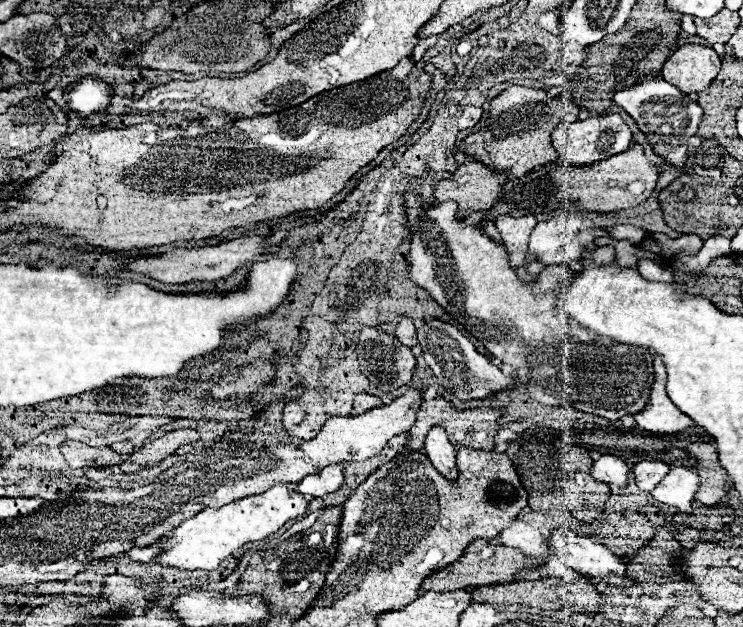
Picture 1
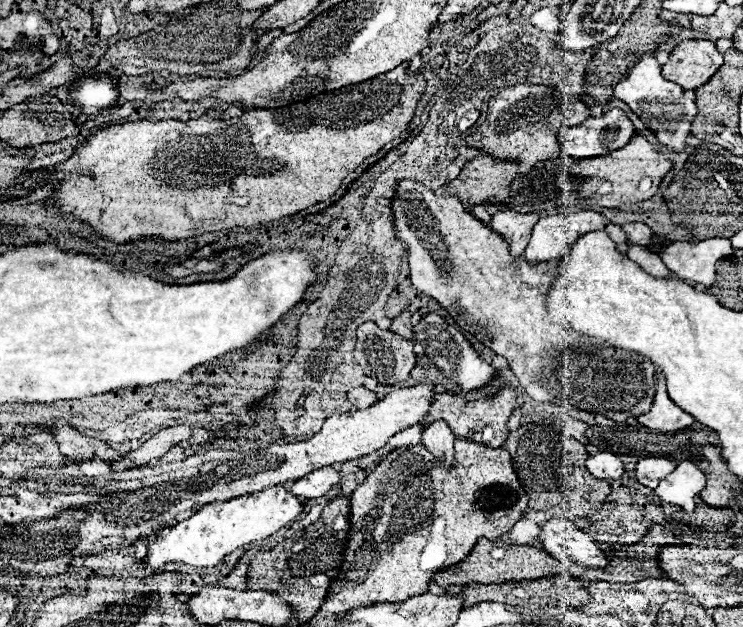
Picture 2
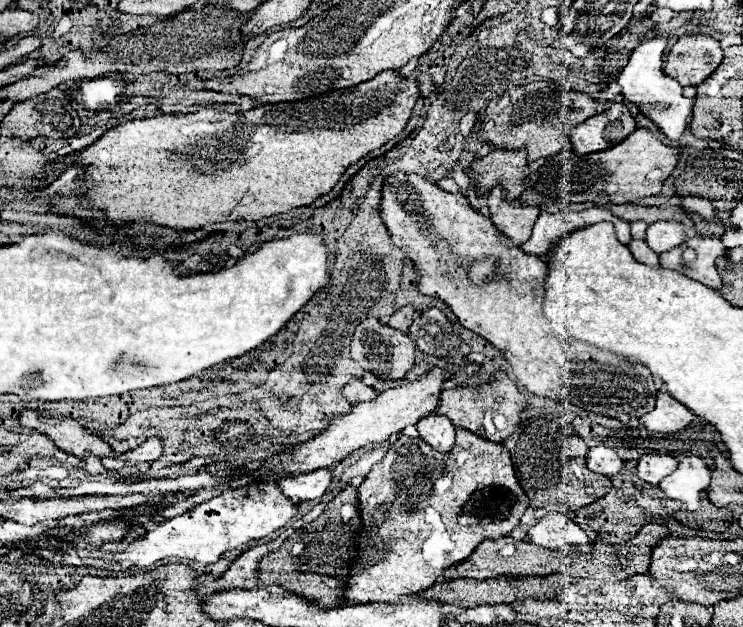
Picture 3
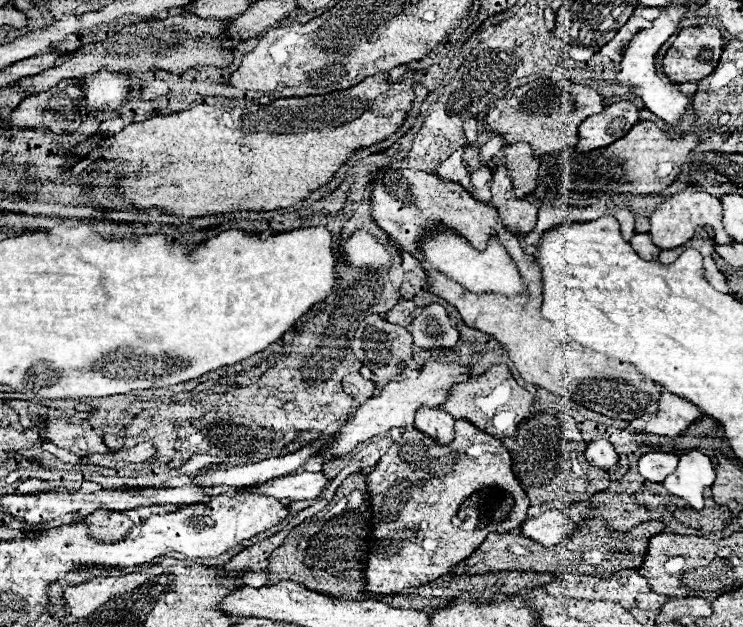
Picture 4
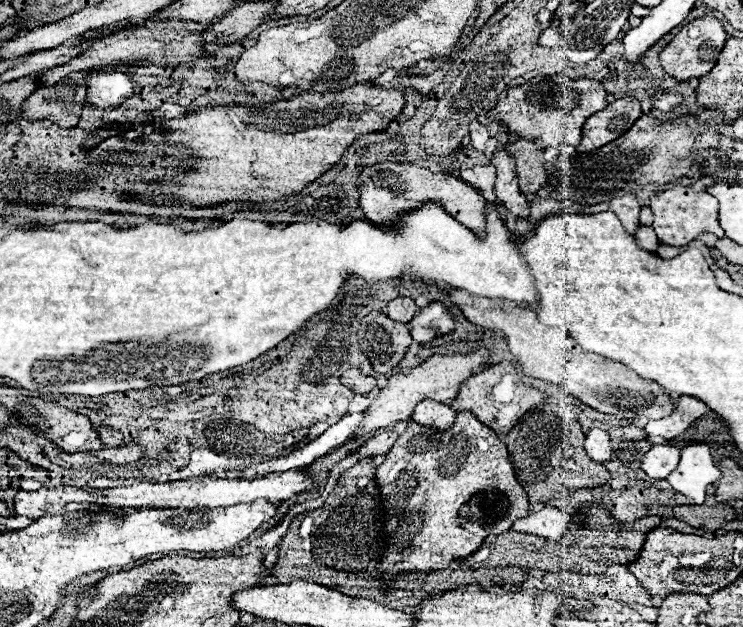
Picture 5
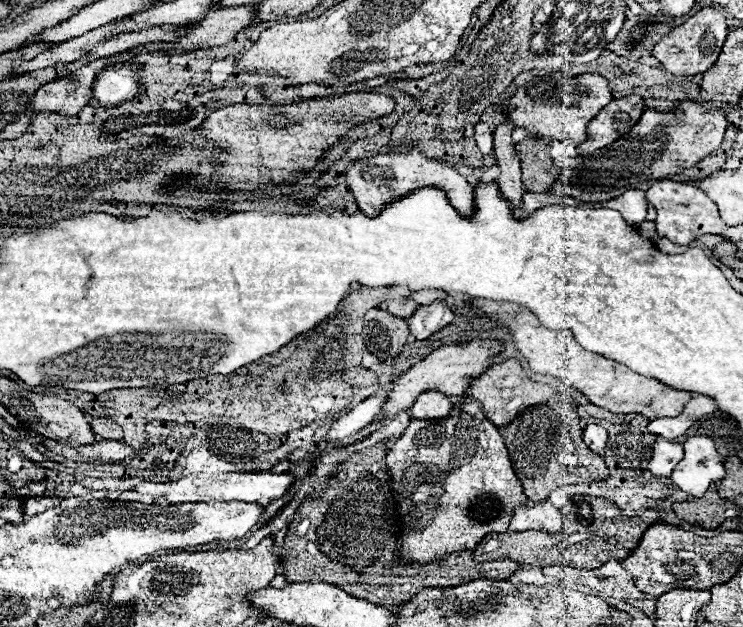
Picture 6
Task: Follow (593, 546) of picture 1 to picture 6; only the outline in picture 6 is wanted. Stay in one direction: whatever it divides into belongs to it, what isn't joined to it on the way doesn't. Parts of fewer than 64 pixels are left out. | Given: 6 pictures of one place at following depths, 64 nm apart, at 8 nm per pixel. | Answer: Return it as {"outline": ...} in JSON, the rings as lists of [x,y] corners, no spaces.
{"outline":[[[530,502],[524,506],[518,506],[514,510],[514,516],[510,520],[510,532],[512,530],[548,530],[548,532],[560,532],[562,530],[562,518],[560,510],[552,502]]]}

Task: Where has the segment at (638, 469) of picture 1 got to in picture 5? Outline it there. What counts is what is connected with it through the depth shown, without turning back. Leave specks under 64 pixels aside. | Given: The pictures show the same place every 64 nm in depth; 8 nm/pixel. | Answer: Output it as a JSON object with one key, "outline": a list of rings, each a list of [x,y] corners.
{"outline":[[[654,444],[644,460],[642,460],[642,470],[656,480],[666,478],[670,472],[676,470],[680,460],[680,448],[670,446],[670,444]]]}

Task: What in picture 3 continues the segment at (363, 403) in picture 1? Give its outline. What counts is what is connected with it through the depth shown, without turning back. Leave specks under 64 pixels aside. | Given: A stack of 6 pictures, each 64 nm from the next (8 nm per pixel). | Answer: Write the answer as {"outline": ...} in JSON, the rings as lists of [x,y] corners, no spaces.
{"outline":[[[354,378],[350,380],[344,388],[342,388],[344,396],[352,402],[352,404],[358,404],[358,402],[370,402],[376,398],[376,392],[372,386],[366,386],[362,382],[362,378]]]}

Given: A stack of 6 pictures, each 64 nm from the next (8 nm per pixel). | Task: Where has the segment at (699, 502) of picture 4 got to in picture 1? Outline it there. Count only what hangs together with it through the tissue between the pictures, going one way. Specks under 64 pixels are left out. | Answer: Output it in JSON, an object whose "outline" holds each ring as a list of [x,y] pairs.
{"outline":[[[674,466],[670,474],[650,492],[658,502],[676,506],[680,512],[690,512],[694,494],[700,486],[700,476],[688,466]]]}

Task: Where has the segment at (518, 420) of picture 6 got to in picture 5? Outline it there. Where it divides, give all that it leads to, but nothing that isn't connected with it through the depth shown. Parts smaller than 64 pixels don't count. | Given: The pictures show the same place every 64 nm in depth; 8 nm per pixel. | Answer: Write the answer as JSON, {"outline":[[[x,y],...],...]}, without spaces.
{"outline":[[[550,404],[528,410],[508,434],[500,436],[500,440],[508,446],[516,478],[530,496],[530,504],[546,504],[558,498],[560,492],[594,488],[610,480],[610,472],[600,462],[588,458],[582,426],[570,410],[560,410]]]}

